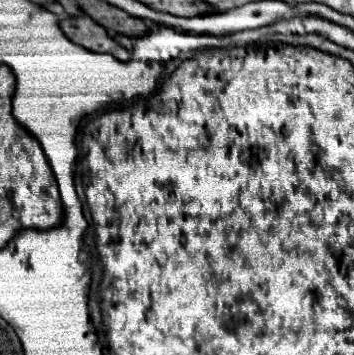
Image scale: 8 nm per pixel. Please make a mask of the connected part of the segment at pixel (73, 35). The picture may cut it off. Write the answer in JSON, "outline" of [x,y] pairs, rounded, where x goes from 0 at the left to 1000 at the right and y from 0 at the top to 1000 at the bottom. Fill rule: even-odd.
{"outline":[[[257,48],[251,54],[189,54],[178,87],[189,93],[189,104],[206,121],[234,127],[251,144],[274,144],[274,149],[308,149],[319,155],[325,138],[325,110],[314,110],[297,82],[285,70],[274,70]]]}

